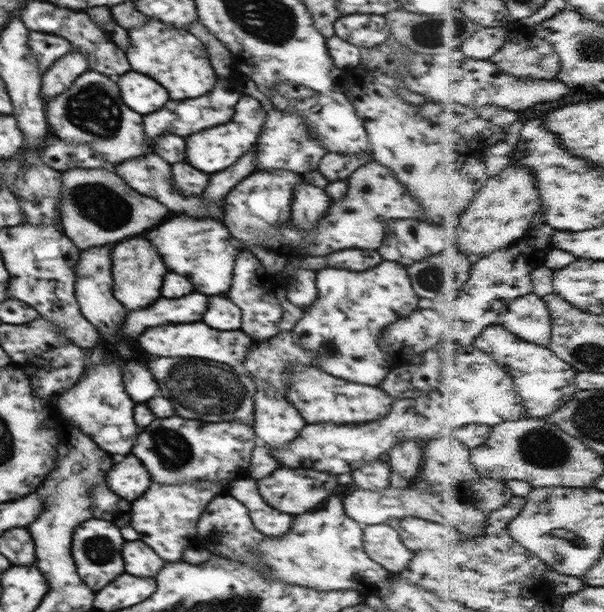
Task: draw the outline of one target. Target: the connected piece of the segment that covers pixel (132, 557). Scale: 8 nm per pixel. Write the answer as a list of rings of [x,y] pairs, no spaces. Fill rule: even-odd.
[[[140,539],[131,542],[126,541],[122,553],[125,572],[131,575],[153,578],[155,573],[162,570],[161,567],[165,565],[159,555]]]

